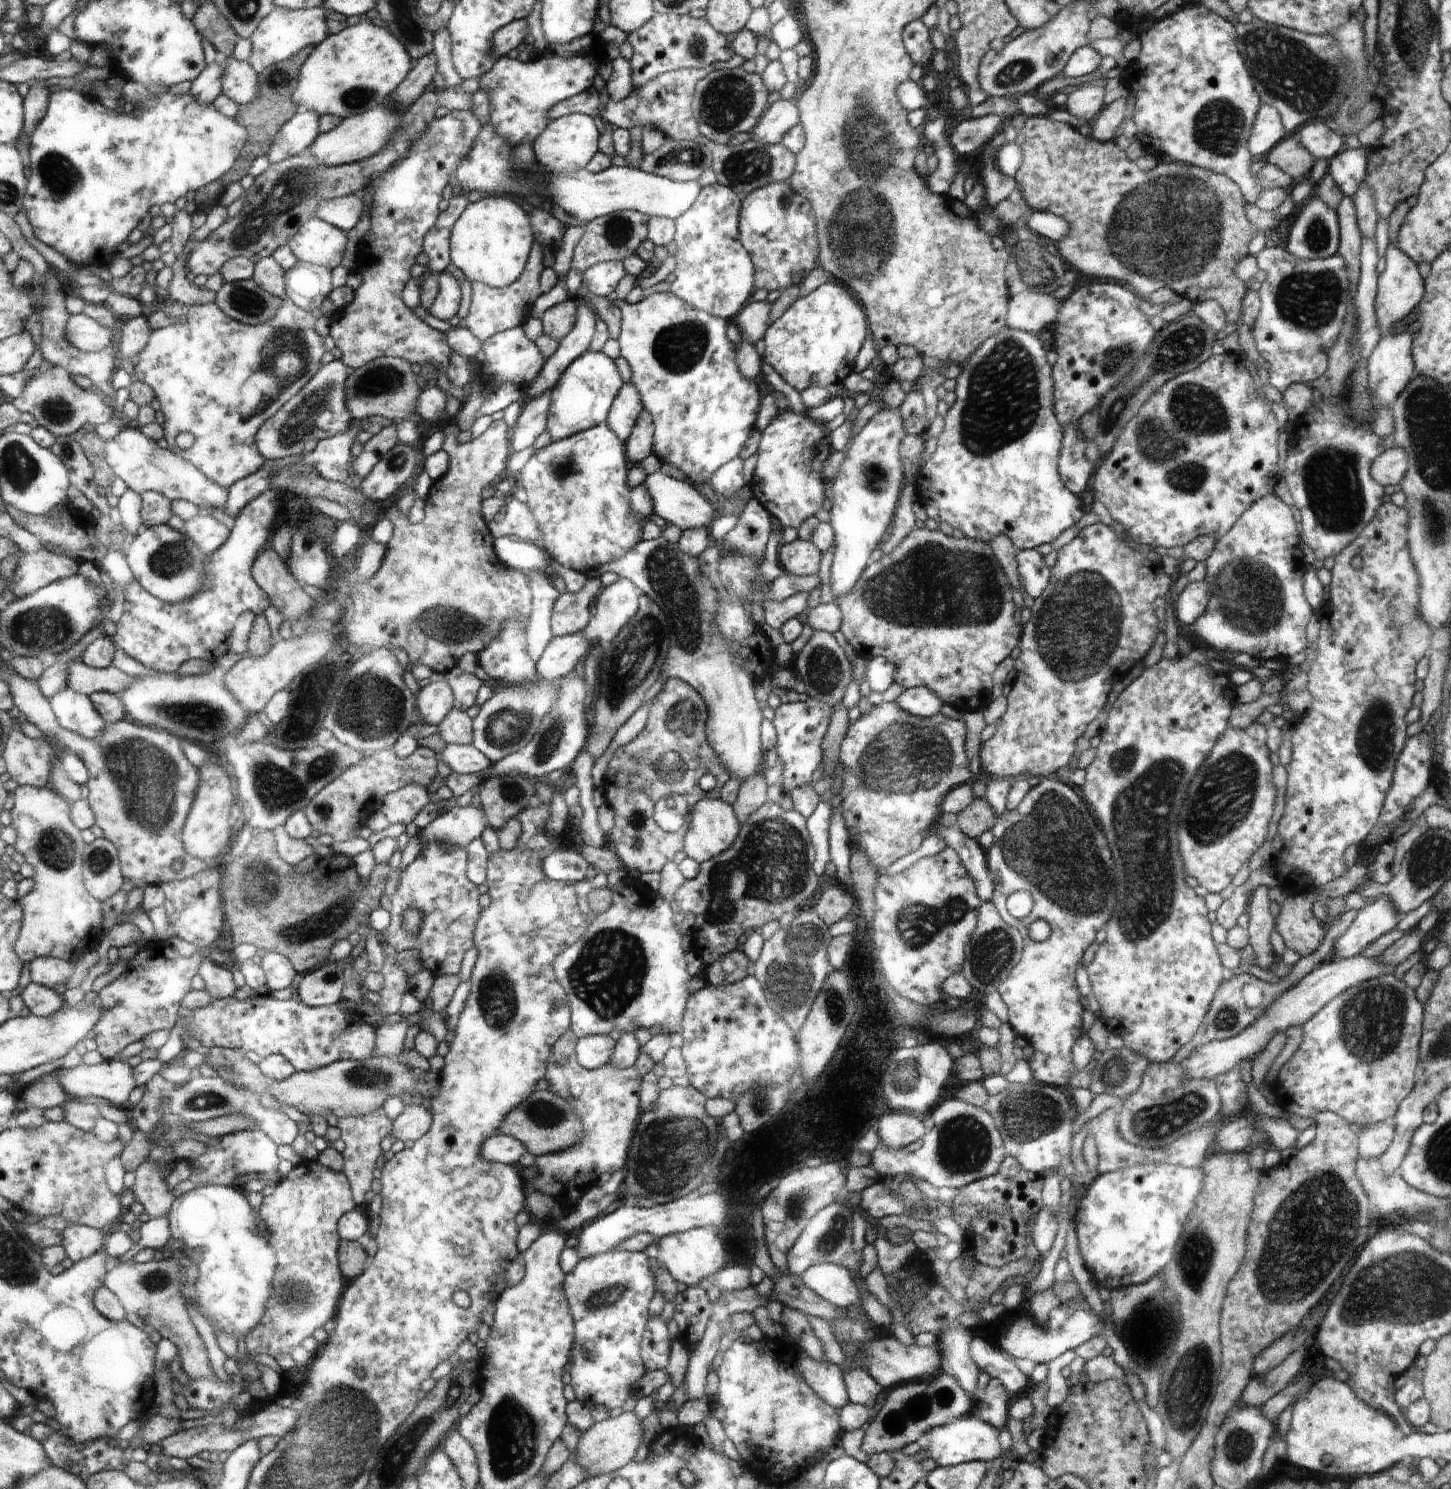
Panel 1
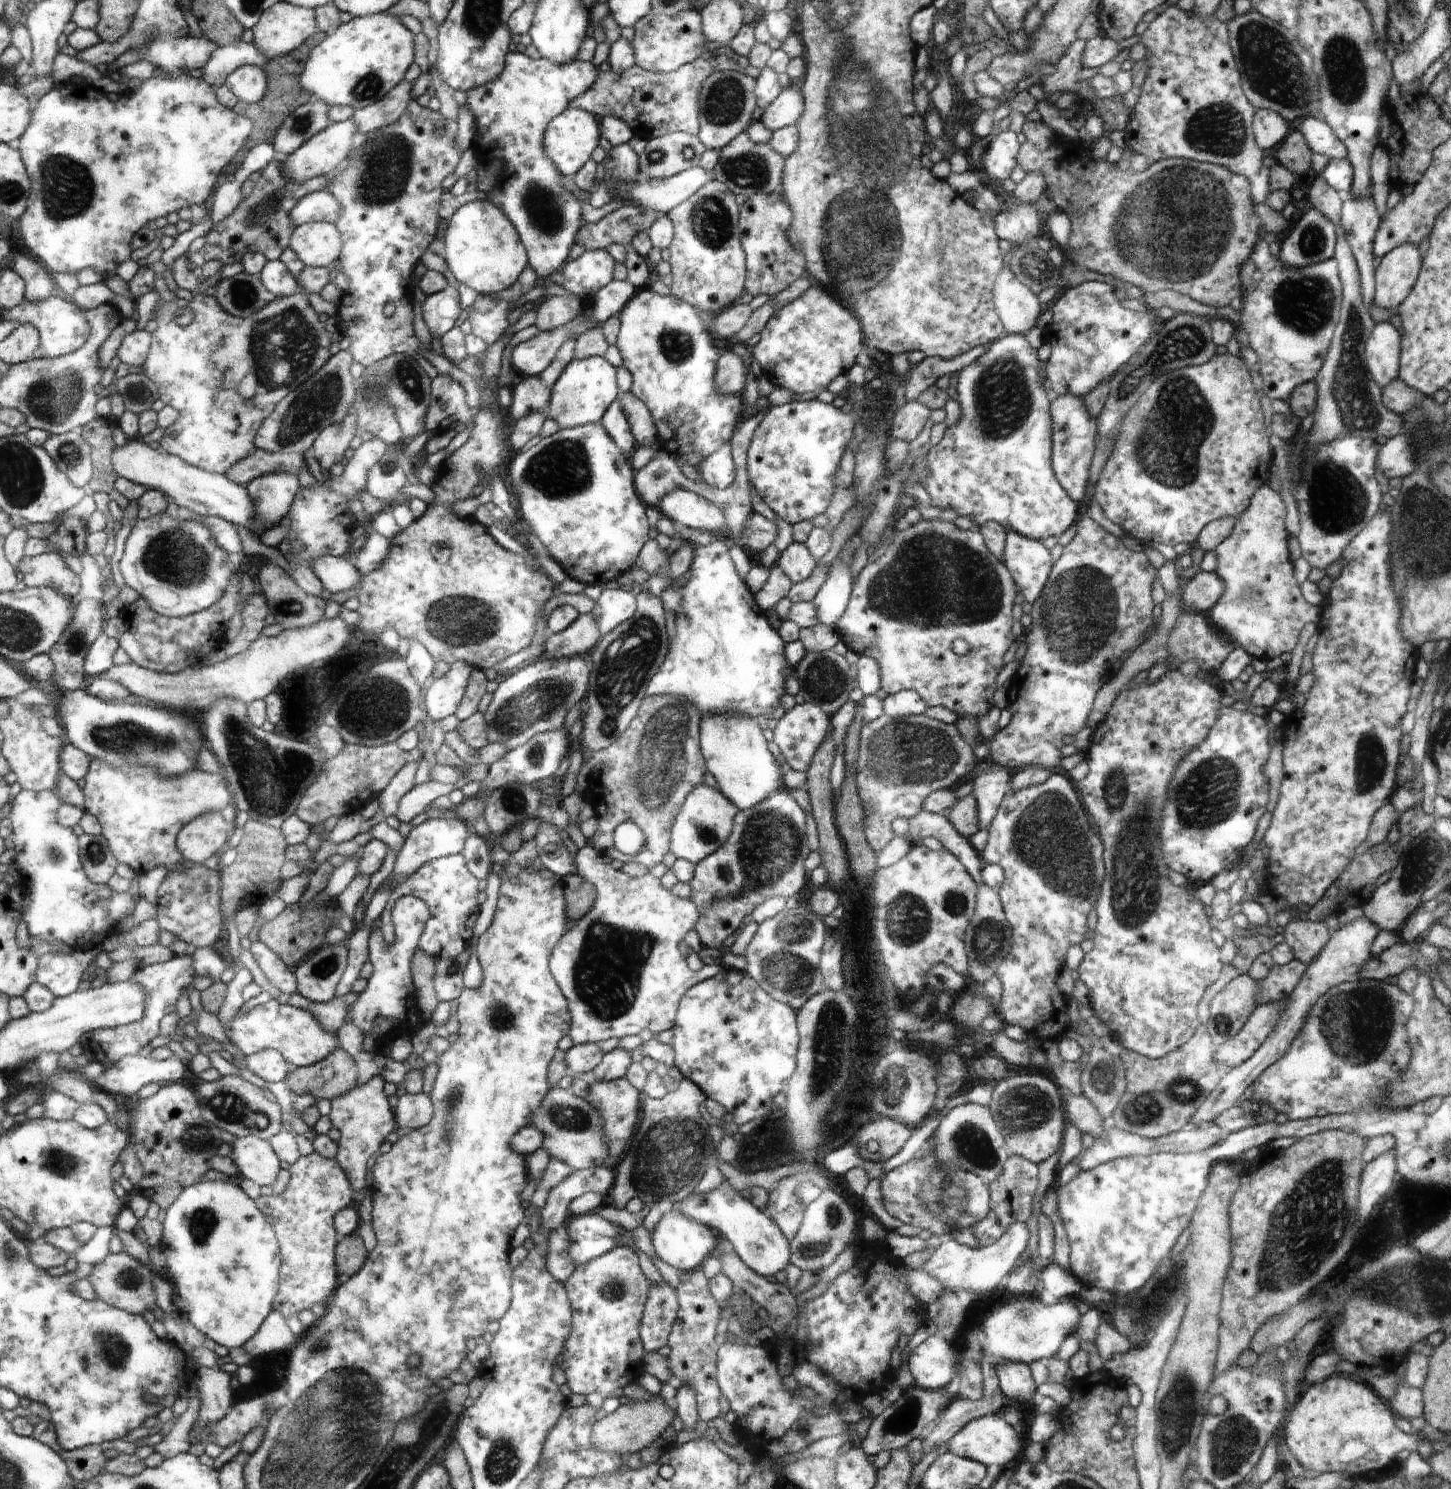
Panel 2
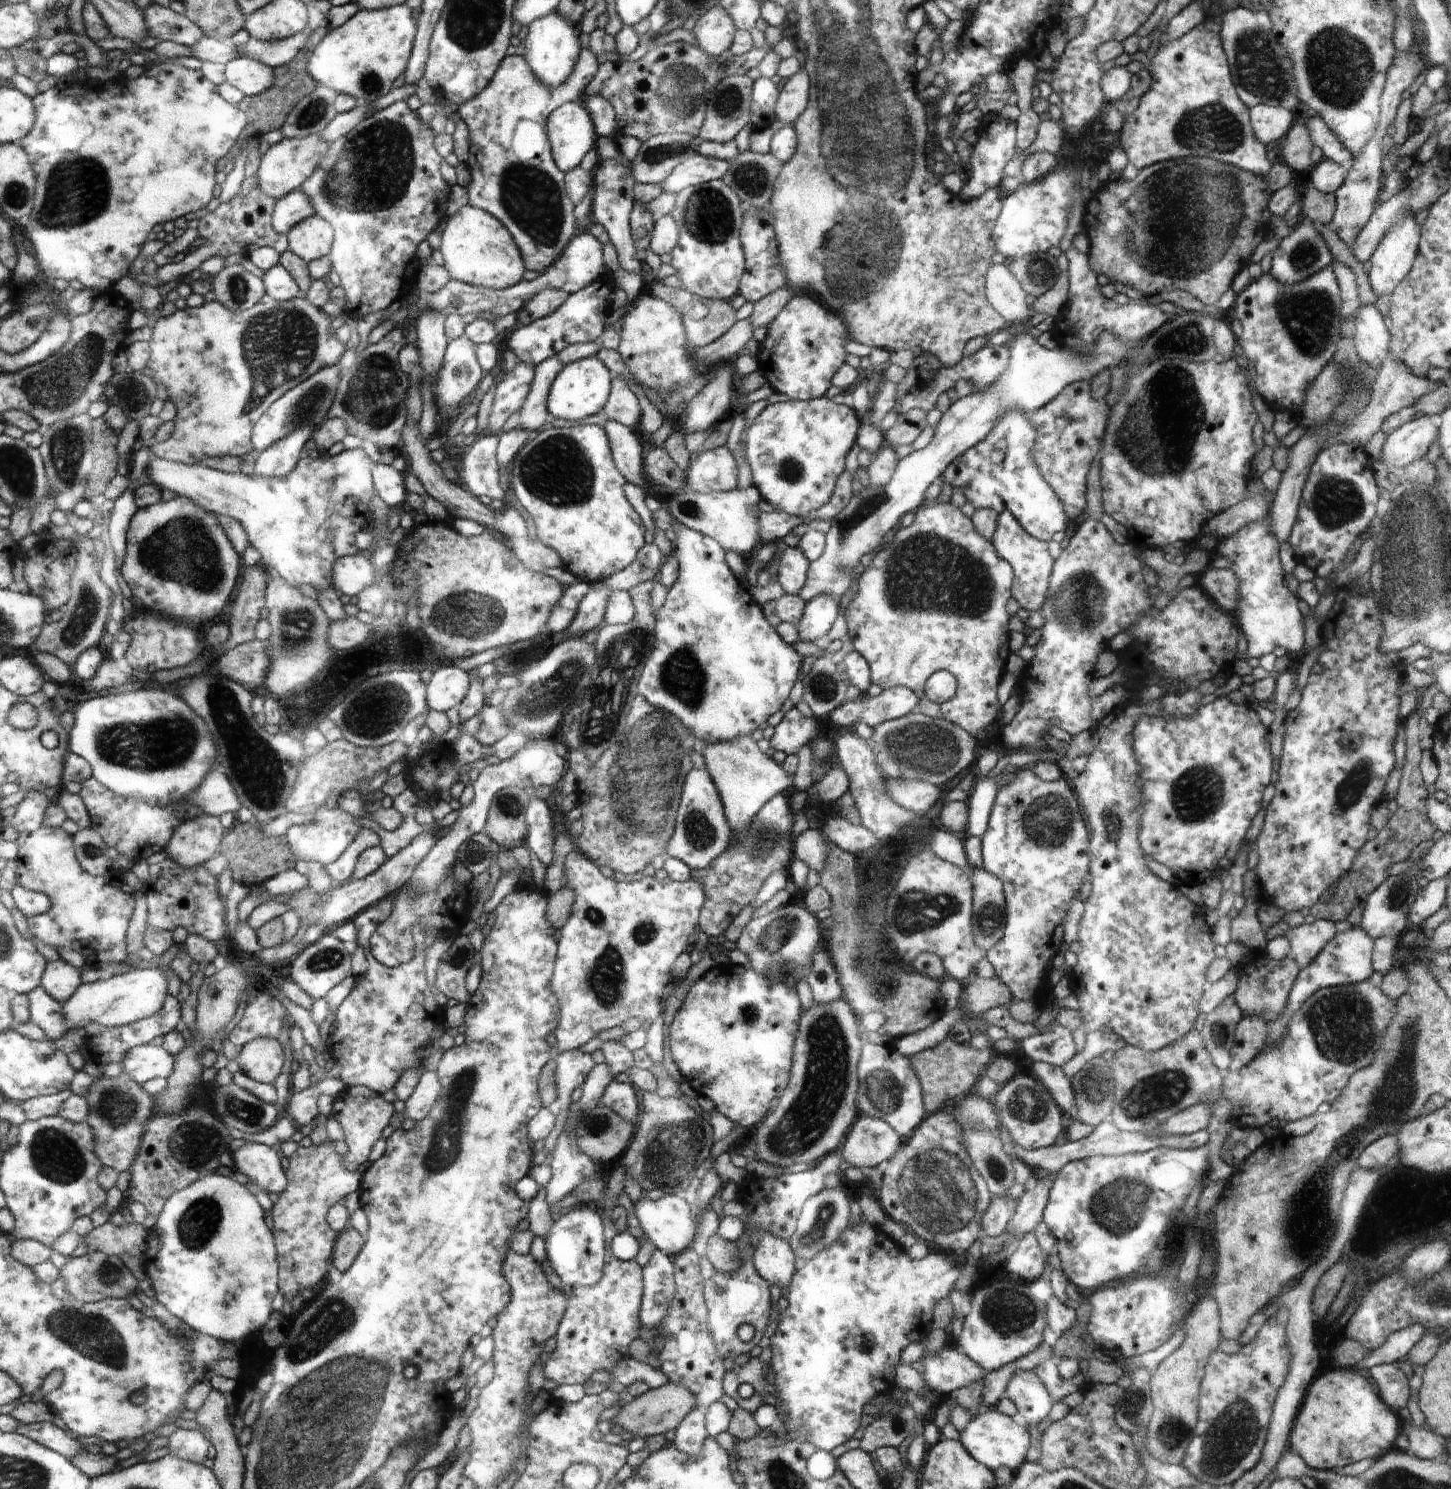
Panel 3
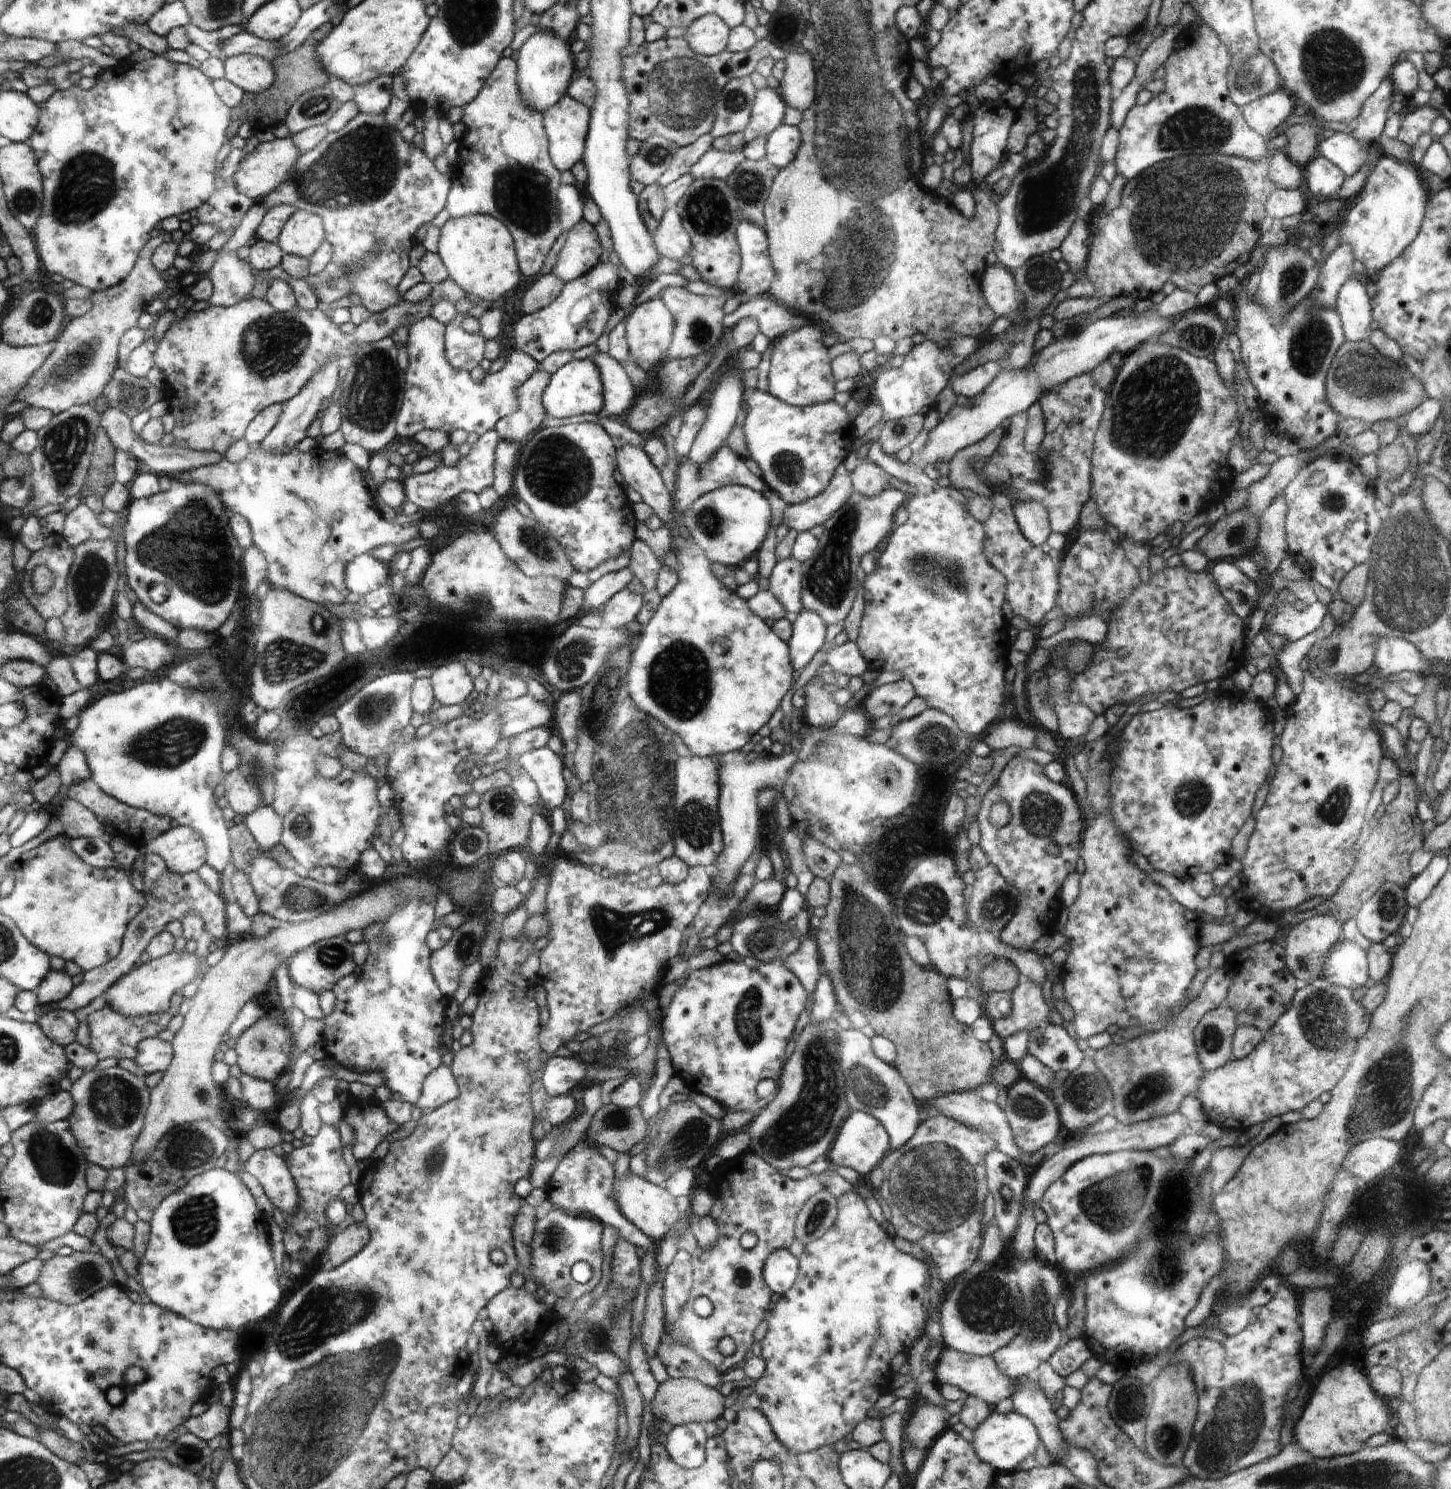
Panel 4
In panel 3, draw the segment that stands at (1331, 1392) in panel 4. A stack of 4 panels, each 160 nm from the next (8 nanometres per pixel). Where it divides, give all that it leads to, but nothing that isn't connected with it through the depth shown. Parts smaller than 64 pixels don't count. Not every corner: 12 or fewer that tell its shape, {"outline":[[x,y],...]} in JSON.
{"outline":[[1363,1371],[1307,1386],[1287,1438],[1311,1469],[1374,1462],[1398,1413]]}

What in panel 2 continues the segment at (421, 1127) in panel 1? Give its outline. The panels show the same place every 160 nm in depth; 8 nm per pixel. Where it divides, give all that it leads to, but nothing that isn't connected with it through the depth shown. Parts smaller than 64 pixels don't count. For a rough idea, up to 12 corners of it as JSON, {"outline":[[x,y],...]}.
{"outline":[[403,1092],[395,1119],[419,1129],[433,1120],[431,1094]]}

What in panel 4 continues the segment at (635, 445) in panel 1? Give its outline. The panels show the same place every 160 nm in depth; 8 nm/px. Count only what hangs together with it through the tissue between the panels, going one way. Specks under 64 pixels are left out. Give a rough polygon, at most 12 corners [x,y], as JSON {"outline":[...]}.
{"outline":[[608,353],[590,357],[604,379],[603,415],[623,419],[636,398],[624,367]]}

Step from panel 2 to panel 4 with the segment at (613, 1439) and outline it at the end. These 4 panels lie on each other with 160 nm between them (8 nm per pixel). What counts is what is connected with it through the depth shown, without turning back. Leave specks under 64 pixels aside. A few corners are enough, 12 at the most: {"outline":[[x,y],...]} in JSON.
{"outline":[[698,1379],[658,1385],[651,1413],[672,1426],[723,1416],[725,1398]]}

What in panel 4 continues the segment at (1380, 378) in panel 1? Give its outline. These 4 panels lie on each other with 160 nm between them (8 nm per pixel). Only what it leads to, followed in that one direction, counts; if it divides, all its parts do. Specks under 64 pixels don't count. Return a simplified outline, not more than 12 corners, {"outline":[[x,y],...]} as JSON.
{"outline":[[1360,281],[1342,285],[1335,309],[1345,340],[1367,341],[1372,303]]}

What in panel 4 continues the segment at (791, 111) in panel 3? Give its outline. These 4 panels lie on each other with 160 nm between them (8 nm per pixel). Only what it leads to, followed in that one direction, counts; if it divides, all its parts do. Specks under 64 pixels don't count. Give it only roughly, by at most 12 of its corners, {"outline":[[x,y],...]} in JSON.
{"outline":[[789,51],[779,82],[787,107],[803,113],[816,100],[811,56]]}

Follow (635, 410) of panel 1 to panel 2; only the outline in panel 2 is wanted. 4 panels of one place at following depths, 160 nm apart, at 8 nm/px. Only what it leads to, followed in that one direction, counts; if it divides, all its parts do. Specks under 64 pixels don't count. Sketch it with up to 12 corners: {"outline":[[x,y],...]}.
{"outline":[[620,399],[600,423],[622,450],[636,439]]}

